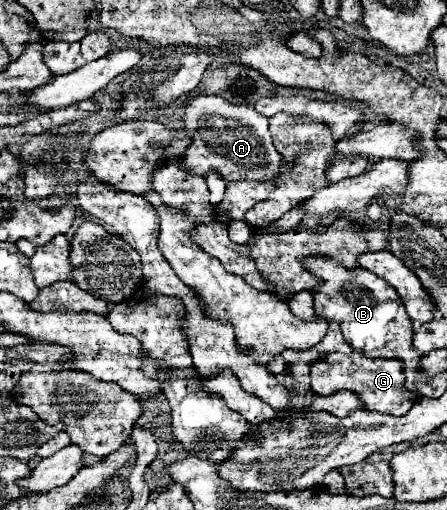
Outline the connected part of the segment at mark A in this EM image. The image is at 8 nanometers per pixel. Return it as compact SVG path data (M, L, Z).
M220 95L192 97L182 115L182 127L190 139L182 167L188 173L206 177L210 171L218 173L226 183L230 181L272 181L280 173L282 155L274 149L268 131L268 119L256 113L254 107L232 105Z

